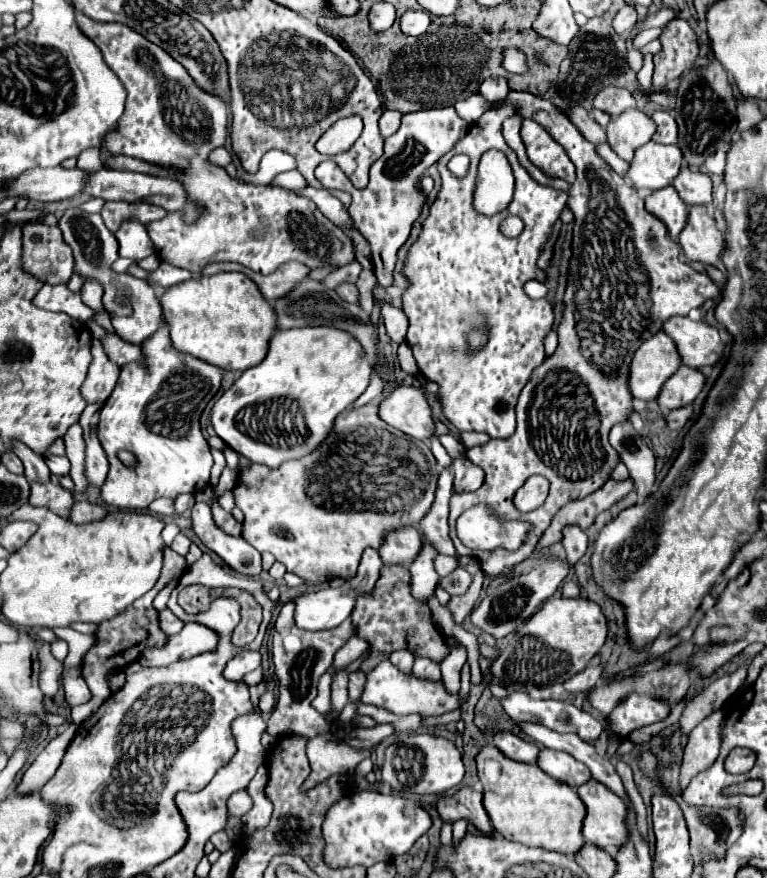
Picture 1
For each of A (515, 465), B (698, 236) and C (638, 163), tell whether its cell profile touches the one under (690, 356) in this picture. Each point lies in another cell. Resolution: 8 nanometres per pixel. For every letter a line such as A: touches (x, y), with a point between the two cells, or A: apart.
A: touches (671, 318)
B: apart
C: apart

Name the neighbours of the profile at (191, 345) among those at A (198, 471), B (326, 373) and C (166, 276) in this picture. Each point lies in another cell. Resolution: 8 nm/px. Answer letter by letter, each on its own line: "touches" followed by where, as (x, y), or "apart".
A: touches (188, 353)
B: touches (263, 358)
C: touches (179, 282)

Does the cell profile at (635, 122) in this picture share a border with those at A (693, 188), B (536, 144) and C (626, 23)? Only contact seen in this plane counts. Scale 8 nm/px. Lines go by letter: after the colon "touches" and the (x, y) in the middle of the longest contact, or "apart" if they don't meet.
A: apart
B: apart
C: apart

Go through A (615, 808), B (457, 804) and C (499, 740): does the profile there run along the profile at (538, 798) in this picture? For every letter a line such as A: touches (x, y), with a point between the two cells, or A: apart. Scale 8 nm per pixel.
A: touches (585, 814)
B: touches (486, 811)
C: touches (508, 756)

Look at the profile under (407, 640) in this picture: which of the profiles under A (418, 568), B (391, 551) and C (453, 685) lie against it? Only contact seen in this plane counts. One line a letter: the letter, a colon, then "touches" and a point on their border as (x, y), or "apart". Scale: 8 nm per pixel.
A: touches (410, 589)
B: touches (397, 565)
C: touches (446, 655)

